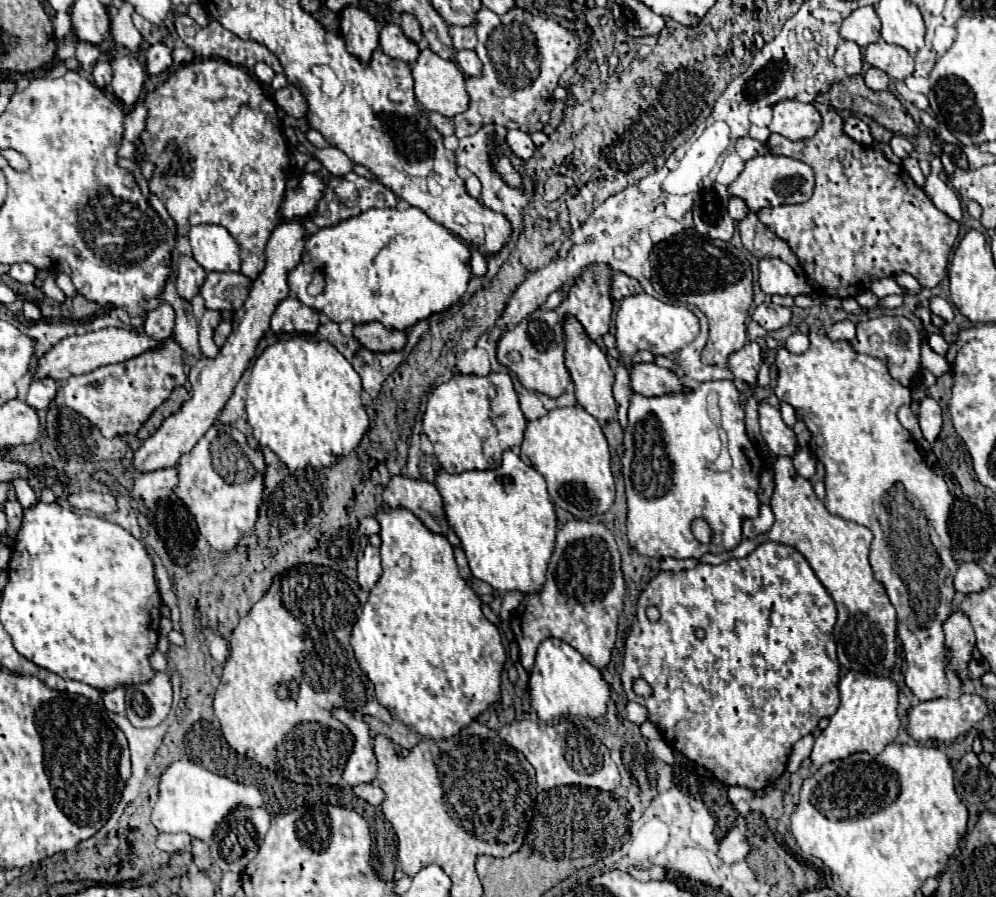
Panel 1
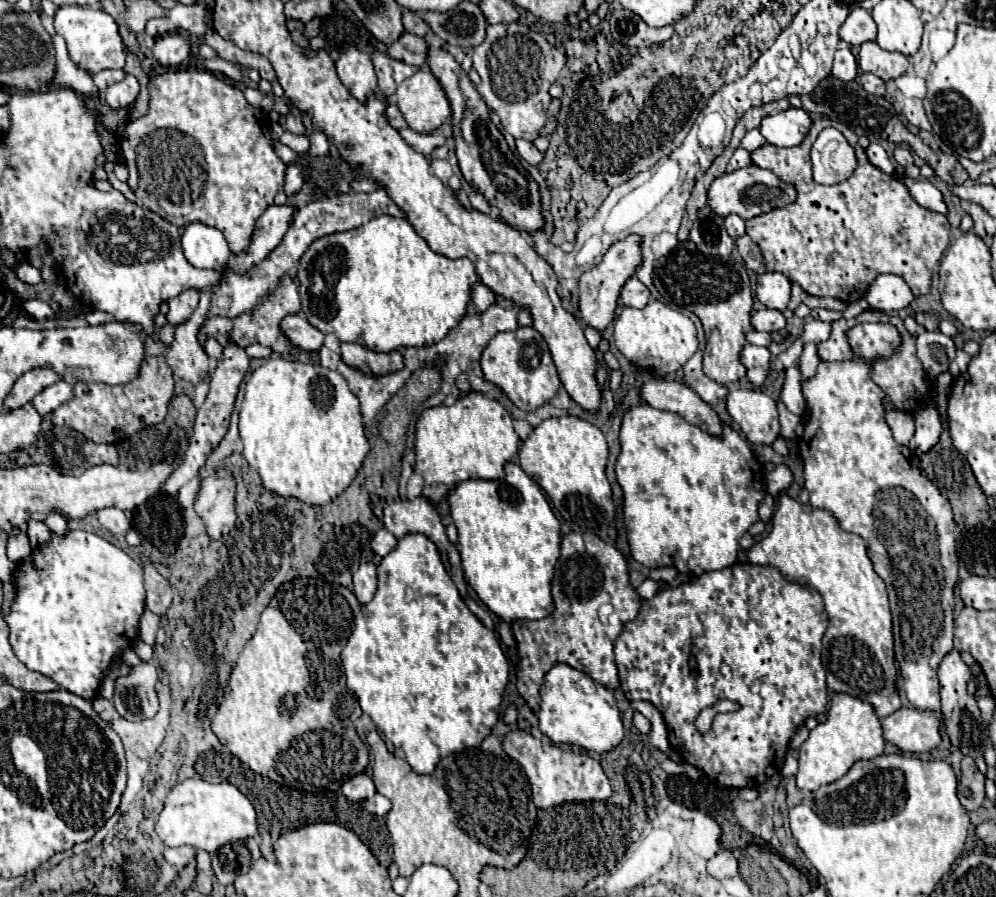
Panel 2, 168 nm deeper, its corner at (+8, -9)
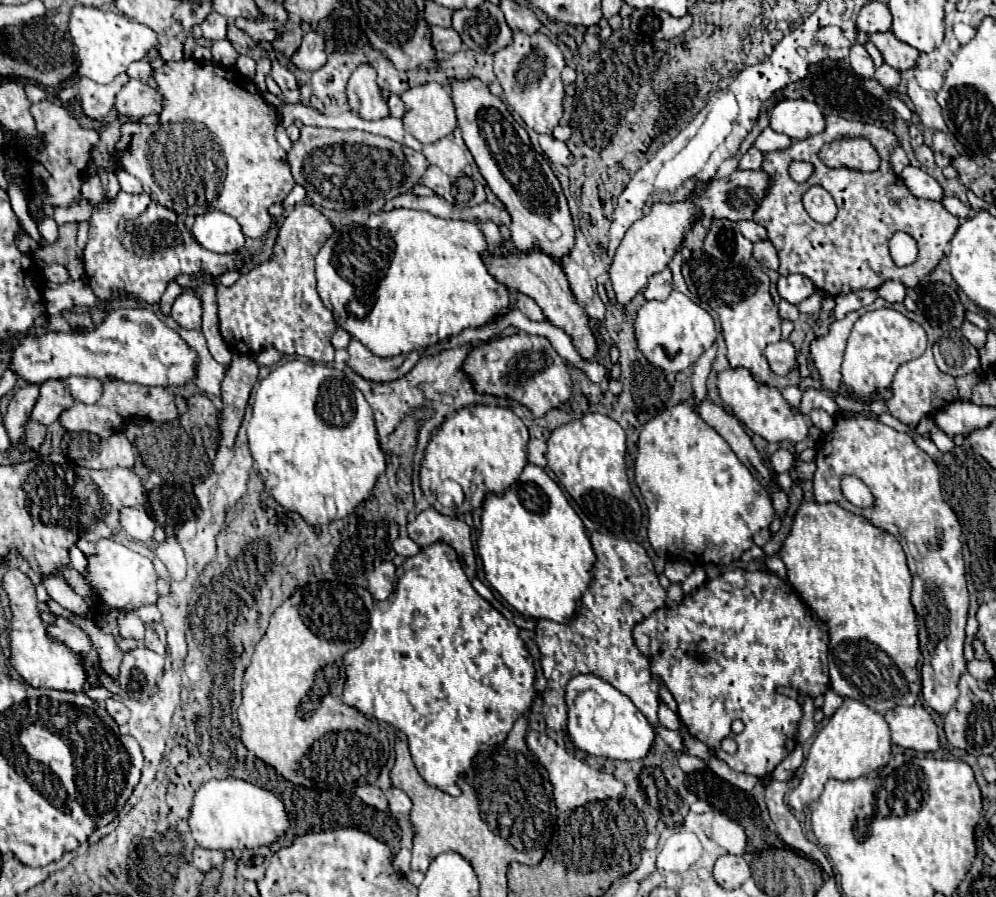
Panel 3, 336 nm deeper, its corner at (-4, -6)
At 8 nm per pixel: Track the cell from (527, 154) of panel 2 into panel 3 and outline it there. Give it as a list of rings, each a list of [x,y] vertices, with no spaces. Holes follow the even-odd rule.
[[[540,135],[538,141],[540,141],[542,151],[548,155],[548,159],[550,159],[554,165],[556,165],[556,163],[560,163],[560,165],[570,165],[570,163],[572,163],[572,153],[568,151],[566,143],[556,141],[552,135]]]

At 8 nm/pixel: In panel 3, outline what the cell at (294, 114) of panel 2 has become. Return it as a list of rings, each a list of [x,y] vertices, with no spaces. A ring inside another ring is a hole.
[[[302,125],[300,139],[292,145],[292,151],[288,153],[288,163],[294,181],[306,189],[308,197],[316,205],[336,211],[362,207],[370,213],[380,211],[384,201],[390,201],[392,197],[406,193],[414,185],[418,185],[422,173],[428,167],[428,161],[422,153],[404,147],[392,139],[364,131],[338,131],[310,125]]]

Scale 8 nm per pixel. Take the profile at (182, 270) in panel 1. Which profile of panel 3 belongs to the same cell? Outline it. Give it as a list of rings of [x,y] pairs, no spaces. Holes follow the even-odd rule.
[[[188,291],[188,293],[182,293],[180,297],[176,297],[170,315],[174,317],[176,323],[184,325],[186,329],[200,329],[202,303],[200,303],[198,295],[194,291]]]

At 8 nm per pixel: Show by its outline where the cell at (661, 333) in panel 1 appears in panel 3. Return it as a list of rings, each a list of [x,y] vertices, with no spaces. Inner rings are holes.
[[[672,291],[664,301],[646,301],[646,305],[640,307],[634,319],[634,335],[640,353],[652,365],[670,373],[678,373],[694,365],[700,355],[716,341],[714,321],[708,311],[692,303],[680,291]]]

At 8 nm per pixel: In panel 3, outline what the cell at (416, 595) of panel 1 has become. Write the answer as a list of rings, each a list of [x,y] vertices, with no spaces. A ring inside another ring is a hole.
[[[432,543],[432,545],[424,547],[424,549],[420,549],[418,555],[408,557],[398,567],[398,581],[396,581],[394,591],[390,593],[388,599],[376,601],[376,605],[370,613],[370,627],[368,627],[362,643],[344,655],[344,667],[346,667],[346,683],[344,683],[342,701],[346,705],[360,709],[368,717],[376,717],[378,721],[390,723],[392,727],[400,729],[408,737],[412,761],[414,761],[418,773],[426,779],[426,783],[430,783],[430,785],[434,785],[450,795],[460,795],[460,789],[456,787],[456,779],[472,763],[472,757],[482,749],[488,749],[496,743],[502,743],[504,737],[510,733],[514,721],[530,707],[532,697],[536,695],[536,691],[534,691],[534,661],[532,661],[524,641],[518,637],[518,627],[512,621],[508,621],[504,615],[500,615],[486,599],[482,599],[474,591],[474,587],[470,585],[470,581],[466,579],[466,575],[462,571],[462,565],[458,561],[456,551],[446,543]]]

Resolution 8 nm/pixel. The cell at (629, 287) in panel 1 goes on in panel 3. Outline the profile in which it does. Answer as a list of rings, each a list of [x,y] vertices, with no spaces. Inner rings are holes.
[[[664,269],[664,271],[650,277],[648,287],[644,291],[644,297],[648,301],[652,301],[652,299],[662,301],[670,295],[670,291],[672,291],[672,275],[670,275],[670,269]]]

